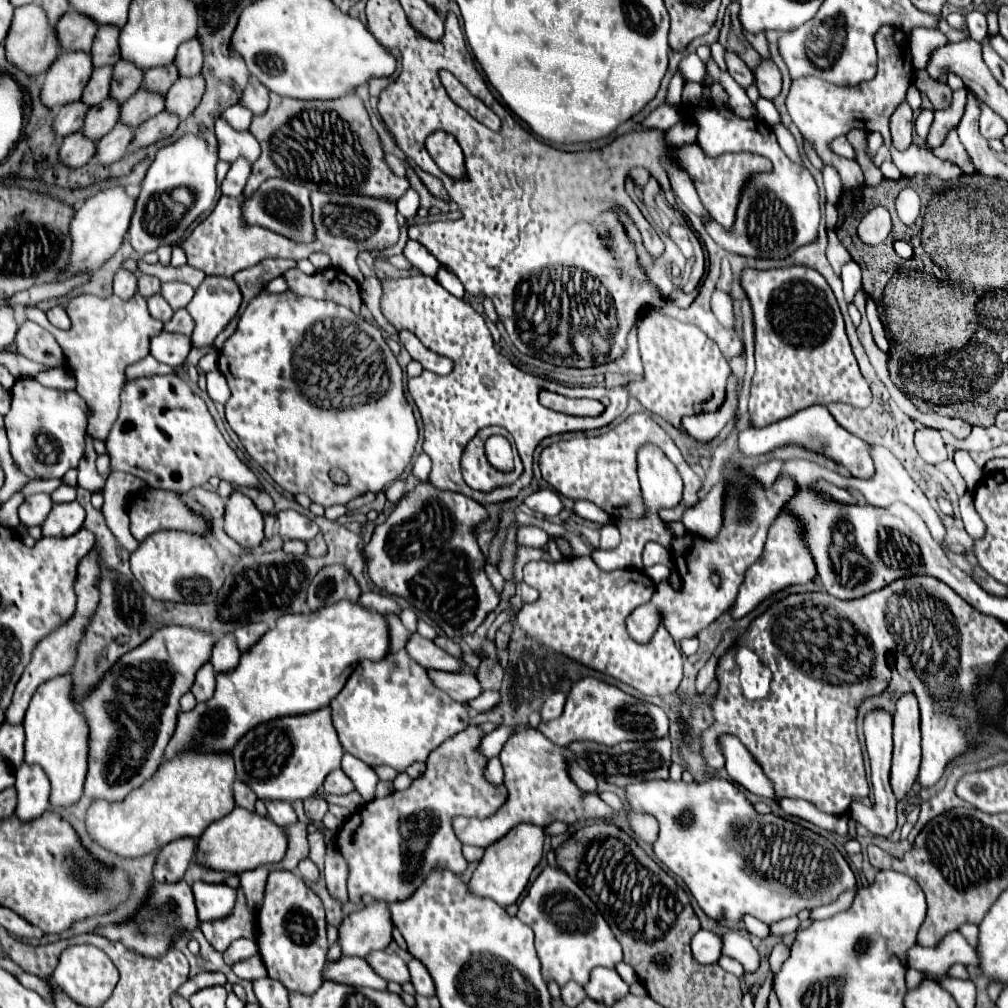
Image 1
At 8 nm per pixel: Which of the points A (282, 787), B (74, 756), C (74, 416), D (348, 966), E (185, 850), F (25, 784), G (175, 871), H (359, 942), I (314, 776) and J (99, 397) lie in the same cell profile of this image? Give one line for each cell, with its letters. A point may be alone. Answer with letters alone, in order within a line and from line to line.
A I
B
C
D
E G
F
H
J

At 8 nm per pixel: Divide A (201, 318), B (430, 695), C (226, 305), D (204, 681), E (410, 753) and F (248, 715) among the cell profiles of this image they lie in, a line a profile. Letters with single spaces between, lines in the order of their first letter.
A C
B E
D
F

